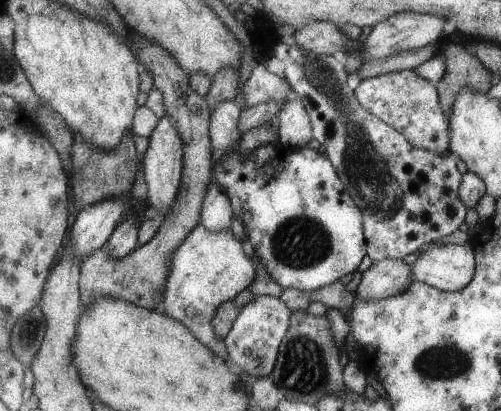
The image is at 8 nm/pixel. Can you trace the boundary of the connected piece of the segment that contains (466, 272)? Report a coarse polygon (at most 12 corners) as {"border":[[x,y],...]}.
{"border":[[433,243],[414,282],[452,293],[475,277],[475,250]]}

